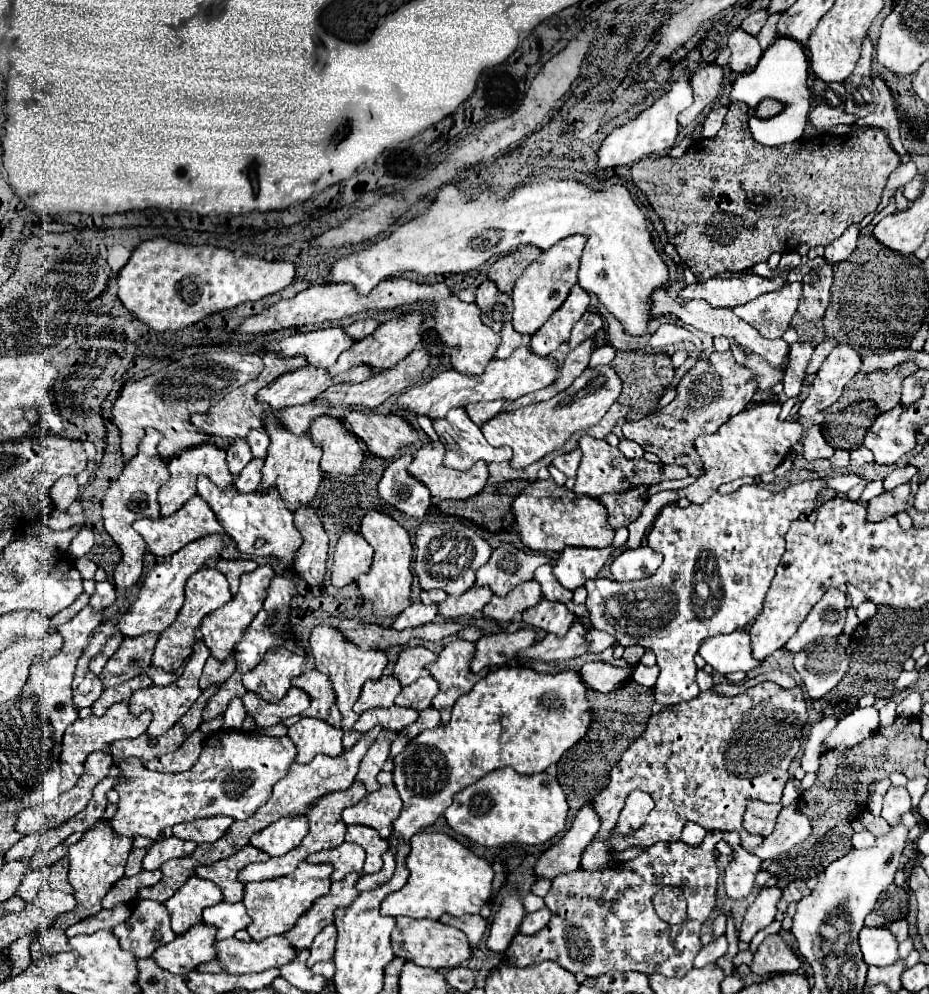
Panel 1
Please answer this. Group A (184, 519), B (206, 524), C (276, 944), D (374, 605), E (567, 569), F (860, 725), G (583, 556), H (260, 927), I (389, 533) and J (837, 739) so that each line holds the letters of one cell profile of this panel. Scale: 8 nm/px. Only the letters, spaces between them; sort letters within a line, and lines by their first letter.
A B
C
D I
E G
F J
H

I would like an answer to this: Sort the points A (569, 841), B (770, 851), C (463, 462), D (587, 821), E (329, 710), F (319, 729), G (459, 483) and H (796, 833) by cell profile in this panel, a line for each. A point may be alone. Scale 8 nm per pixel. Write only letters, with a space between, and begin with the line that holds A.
A D
B H
C
E
F
G

